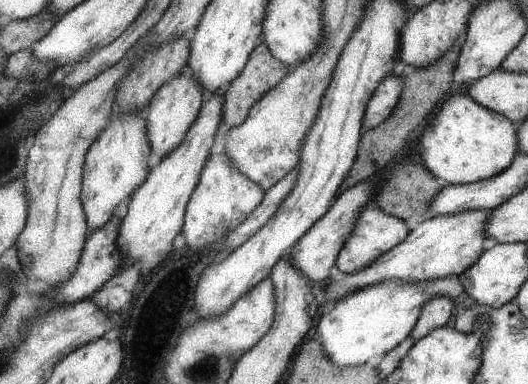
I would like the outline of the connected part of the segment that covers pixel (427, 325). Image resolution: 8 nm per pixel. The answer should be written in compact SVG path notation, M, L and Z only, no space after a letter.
M434 297L423 307L420 320L411 336L421 341L434 329L446 326L452 316L454 316L454 302L448 297Z

